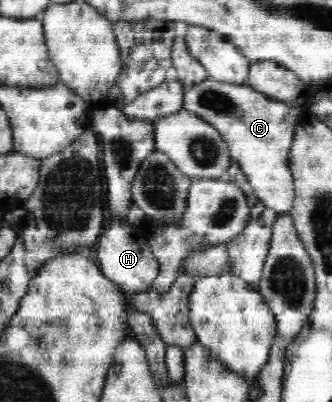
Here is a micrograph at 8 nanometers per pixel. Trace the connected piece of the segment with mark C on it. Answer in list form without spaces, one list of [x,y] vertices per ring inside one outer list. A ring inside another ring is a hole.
[[[214,79],[203,80],[187,89],[183,107],[194,111],[219,130],[229,146],[232,162],[240,165],[265,207],[280,214],[292,210],[295,186],[290,152],[297,122],[304,115],[305,107],[290,107],[282,101],[274,101],[248,84],[236,86]]]

